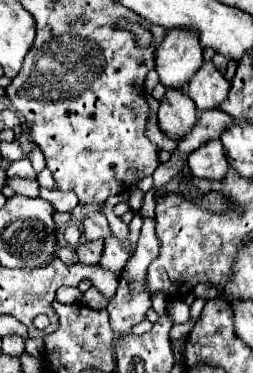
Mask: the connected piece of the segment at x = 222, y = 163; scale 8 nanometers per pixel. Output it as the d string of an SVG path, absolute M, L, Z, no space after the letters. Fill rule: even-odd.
M209 141L197 151L193 151L187 159L191 175L197 179L211 179L221 181L229 171L229 161L225 157L221 141Z

